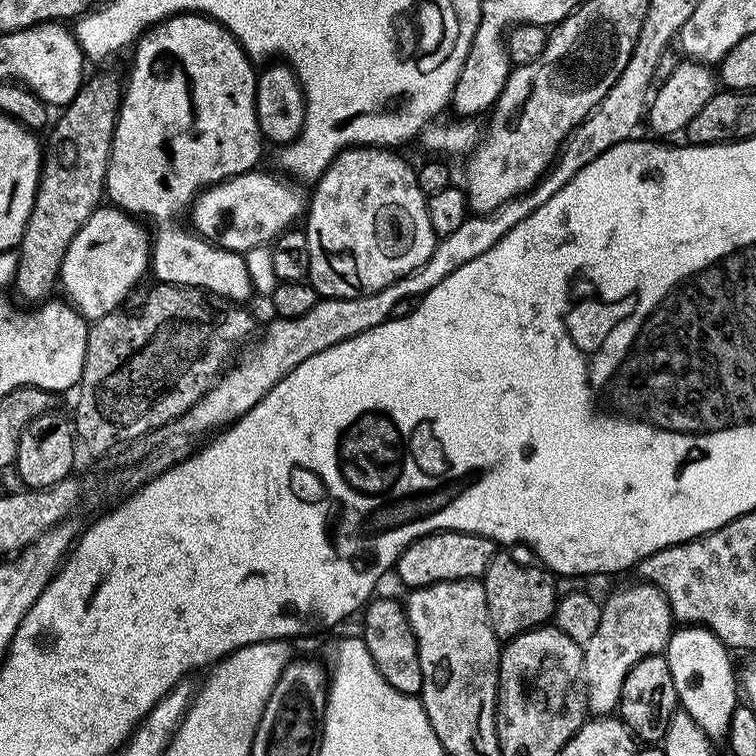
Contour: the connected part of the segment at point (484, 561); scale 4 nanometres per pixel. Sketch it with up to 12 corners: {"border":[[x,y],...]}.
{"border":[[431,532],[396,559],[412,590],[483,577],[497,545]]}

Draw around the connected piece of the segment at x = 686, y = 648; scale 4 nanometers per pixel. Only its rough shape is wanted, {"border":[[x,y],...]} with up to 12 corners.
{"border":[[680,626],[666,655],[679,707],[723,741],[738,706],[728,645]]}

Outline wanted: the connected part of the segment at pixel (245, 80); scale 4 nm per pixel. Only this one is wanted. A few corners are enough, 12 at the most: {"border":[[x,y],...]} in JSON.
{"border":[[217,20],[135,45],[105,193],[156,220],[159,283],[244,302],[243,257],[180,230],[259,164],[257,69]]}

